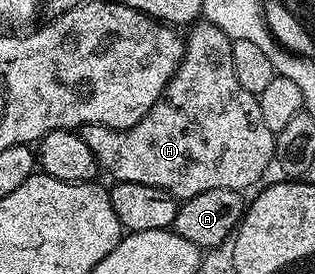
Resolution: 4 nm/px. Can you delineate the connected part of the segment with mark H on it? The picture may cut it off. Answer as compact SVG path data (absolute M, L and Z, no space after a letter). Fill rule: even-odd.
M199 20L190 27L188 34L185 34L183 43L183 58L179 62L175 74L169 80L169 84L164 88L163 94L153 104L153 108L146 116L135 126L130 126L127 130L114 130L108 126L85 126L82 127L81 136L85 144L89 144L89 152L93 152L95 161L99 163L99 169L105 175L108 174L111 180L115 182L132 182L133 184L149 184L162 190L168 190L177 200L192 198L201 192L209 192L209 188L229 188L230 190L246 191L246 186L251 186L267 170L267 165L272 165L275 156L275 135L269 132L269 127L265 124L264 118L261 117L261 108L256 95L245 92L241 88L241 83L237 80L237 72L233 72L233 56L231 55L231 43L233 39L221 28L217 28L212 22Z

